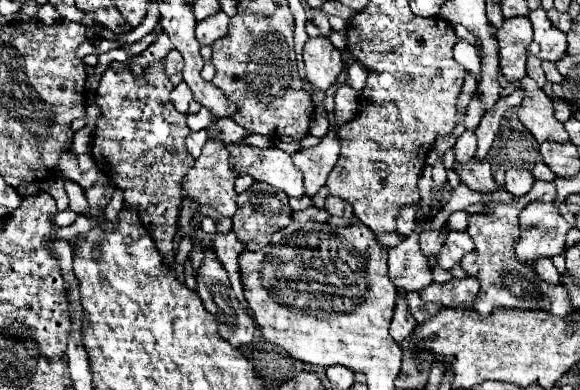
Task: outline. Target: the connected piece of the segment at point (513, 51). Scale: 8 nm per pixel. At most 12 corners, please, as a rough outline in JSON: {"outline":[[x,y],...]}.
{"outline":[[526,16],[496,30],[500,70],[508,82],[526,76],[532,24]]}

